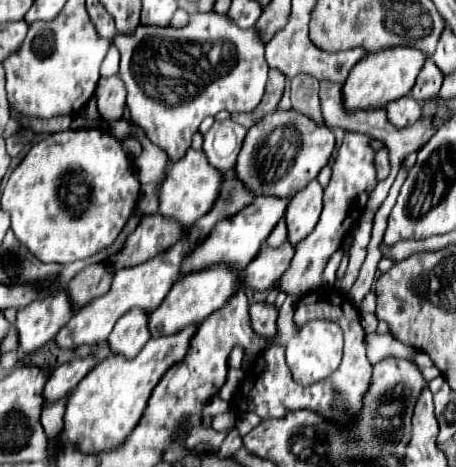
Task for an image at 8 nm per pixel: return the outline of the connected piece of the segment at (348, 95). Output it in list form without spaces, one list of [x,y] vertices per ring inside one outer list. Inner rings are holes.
[[[405,46],[367,54],[361,62],[357,62],[357,66],[353,66],[353,70],[349,72],[349,78],[343,84],[345,110],[349,110],[349,112],[375,110],[375,108],[383,108],[385,104],[409,94],[423,62],[425,62],[425,54],[421,54],[419,50],[409,50]]]

